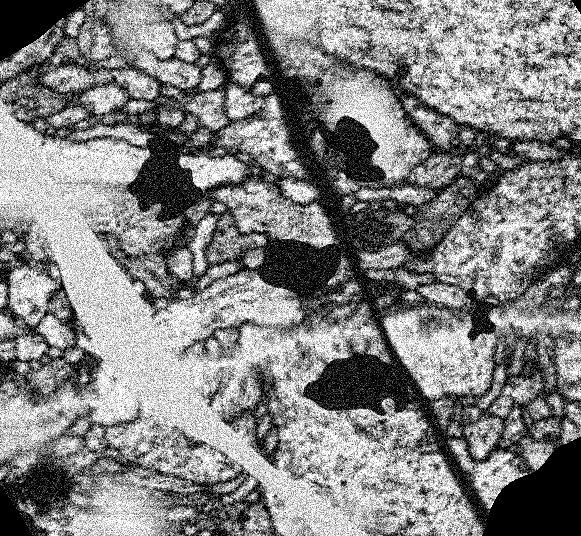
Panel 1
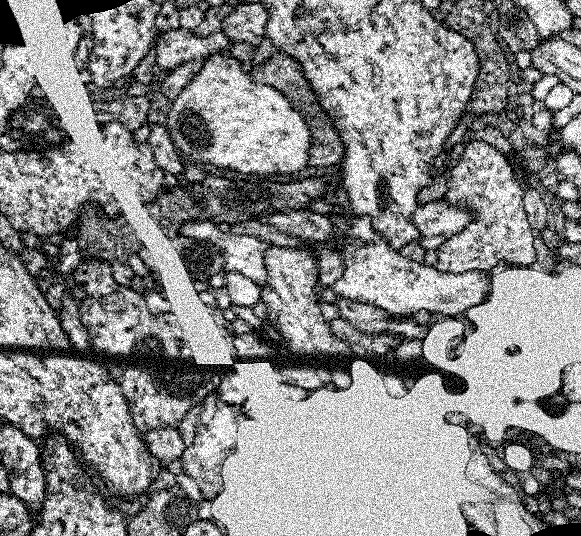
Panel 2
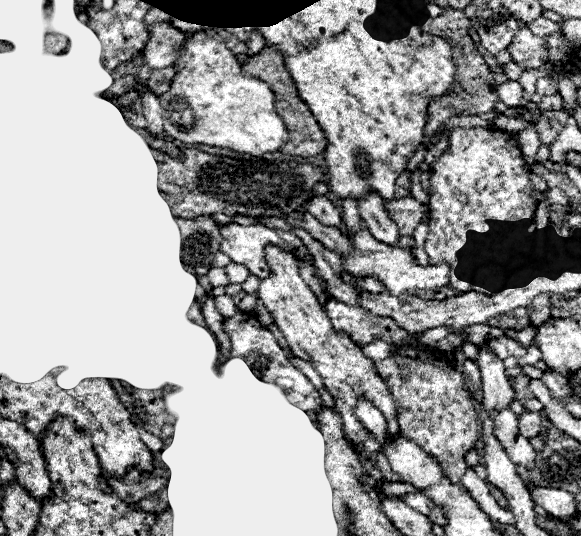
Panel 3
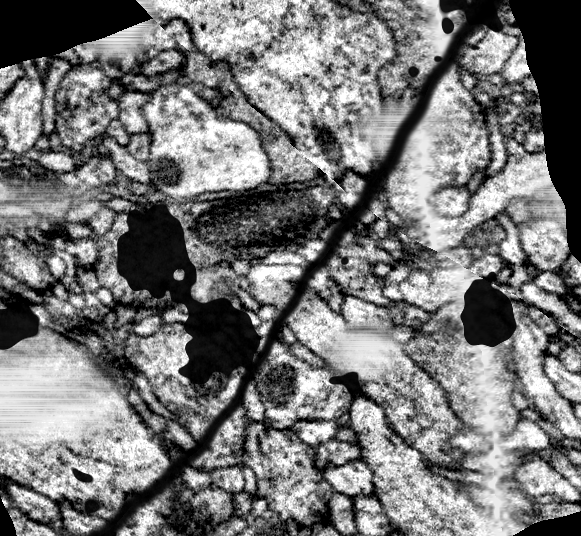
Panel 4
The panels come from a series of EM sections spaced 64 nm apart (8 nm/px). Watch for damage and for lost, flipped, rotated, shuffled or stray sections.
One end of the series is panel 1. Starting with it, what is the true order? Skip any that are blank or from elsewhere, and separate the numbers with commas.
1, 2, 3, 4

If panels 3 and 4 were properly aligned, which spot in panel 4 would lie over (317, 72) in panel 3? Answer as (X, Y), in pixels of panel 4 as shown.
(265, 78)

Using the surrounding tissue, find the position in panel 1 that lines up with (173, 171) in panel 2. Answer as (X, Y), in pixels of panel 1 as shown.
(440, 288)

